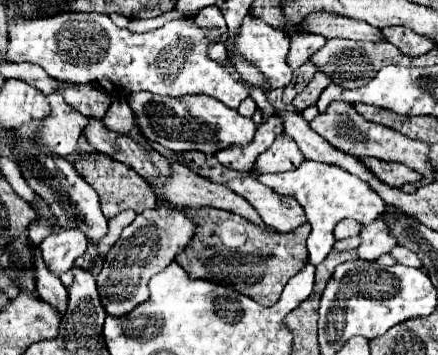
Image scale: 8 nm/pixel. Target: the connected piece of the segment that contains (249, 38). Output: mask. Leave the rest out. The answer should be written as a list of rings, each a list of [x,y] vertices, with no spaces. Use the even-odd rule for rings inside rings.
[[[245,17],[245,21],[237,31],[237,55],[245,57],[247,63],[257,65],[259,73],[265,75],[265,85],[261,87],[265,93],[289,85],[293,71],[287,65],[287,53],[289,53],[289,37],[285,33],[271,29],[271,25],[259,21],[257,17]]]

